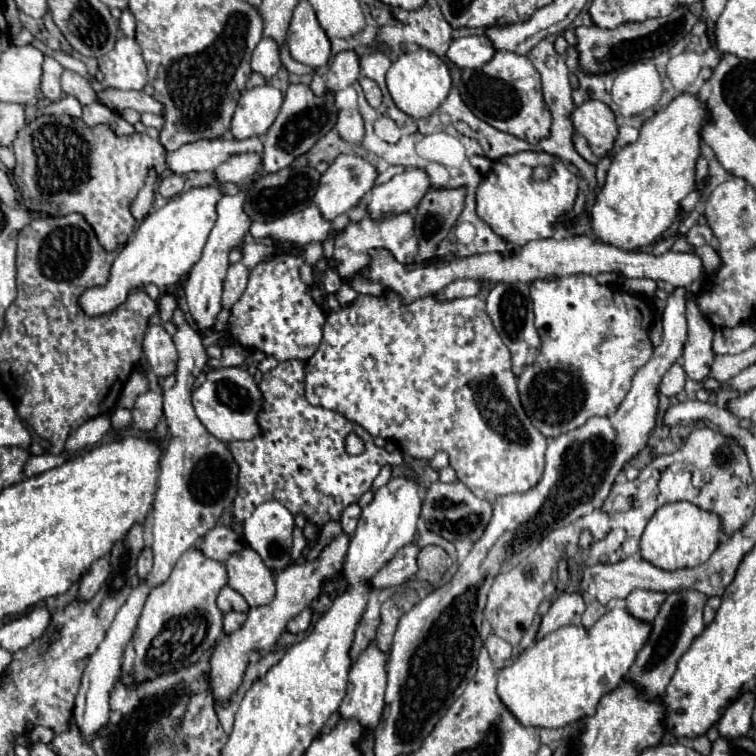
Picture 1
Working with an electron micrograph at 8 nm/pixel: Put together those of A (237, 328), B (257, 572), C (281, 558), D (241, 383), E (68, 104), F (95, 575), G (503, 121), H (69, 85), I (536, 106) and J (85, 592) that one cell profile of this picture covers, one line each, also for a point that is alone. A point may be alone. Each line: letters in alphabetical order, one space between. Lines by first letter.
A
B
C
D
E
F J
G I
H

